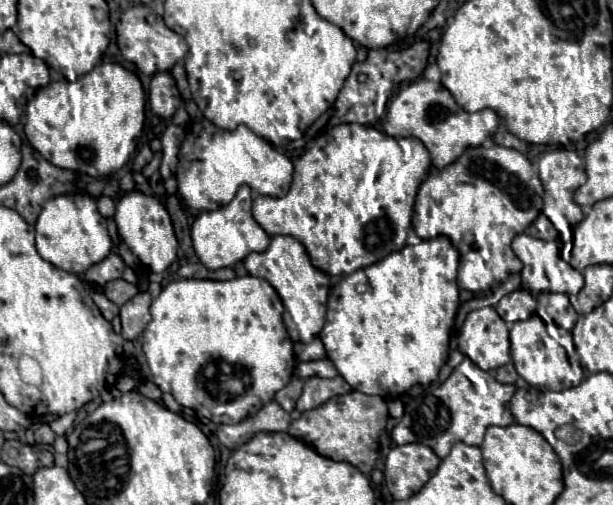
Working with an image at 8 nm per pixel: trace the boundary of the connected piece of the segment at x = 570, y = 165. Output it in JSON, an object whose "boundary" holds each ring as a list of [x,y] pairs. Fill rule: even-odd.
{"boundary":[[[556,149],[556,151],[548,151],[540,157],[538,163],[538,171],[540,171],[540,181],[544,188],[542,213],[548,217],[559,233],[560,240],[573,240],[574,243],[574,225],[580,223],[584,219],[584,213],[580,209],[580,205],[574,203],[572,195],[574,191],[586,181],[586,173],[584,173],[584,163],[582,159],[574,153],[574,151],[566,151],[566,149]],[[559,211],[566,217],[566,220],[559,218]]]}

